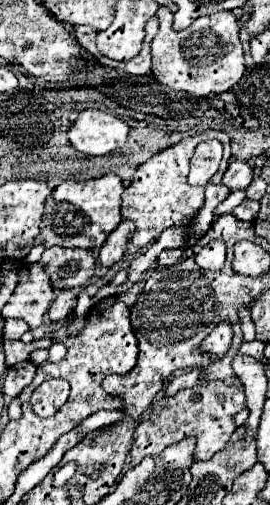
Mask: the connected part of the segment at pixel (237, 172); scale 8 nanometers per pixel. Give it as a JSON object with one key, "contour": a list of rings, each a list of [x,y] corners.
{"contour":[[[230,158],[230,166],[222,178],[222,184],[226,182],[226,186],[230,190],[240,190],[240,188],[250,186],[252,178],[254,178],[254,170],[248,166],[248,162],[238,160],[238,158]]]}

